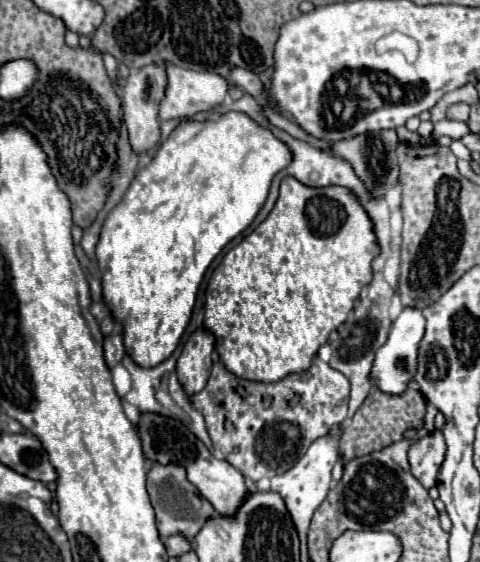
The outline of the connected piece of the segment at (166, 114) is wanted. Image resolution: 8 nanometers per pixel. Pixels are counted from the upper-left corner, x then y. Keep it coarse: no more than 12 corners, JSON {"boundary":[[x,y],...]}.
{"boundary":[[167,65],[159,119],[221,105],[227,79]]}

